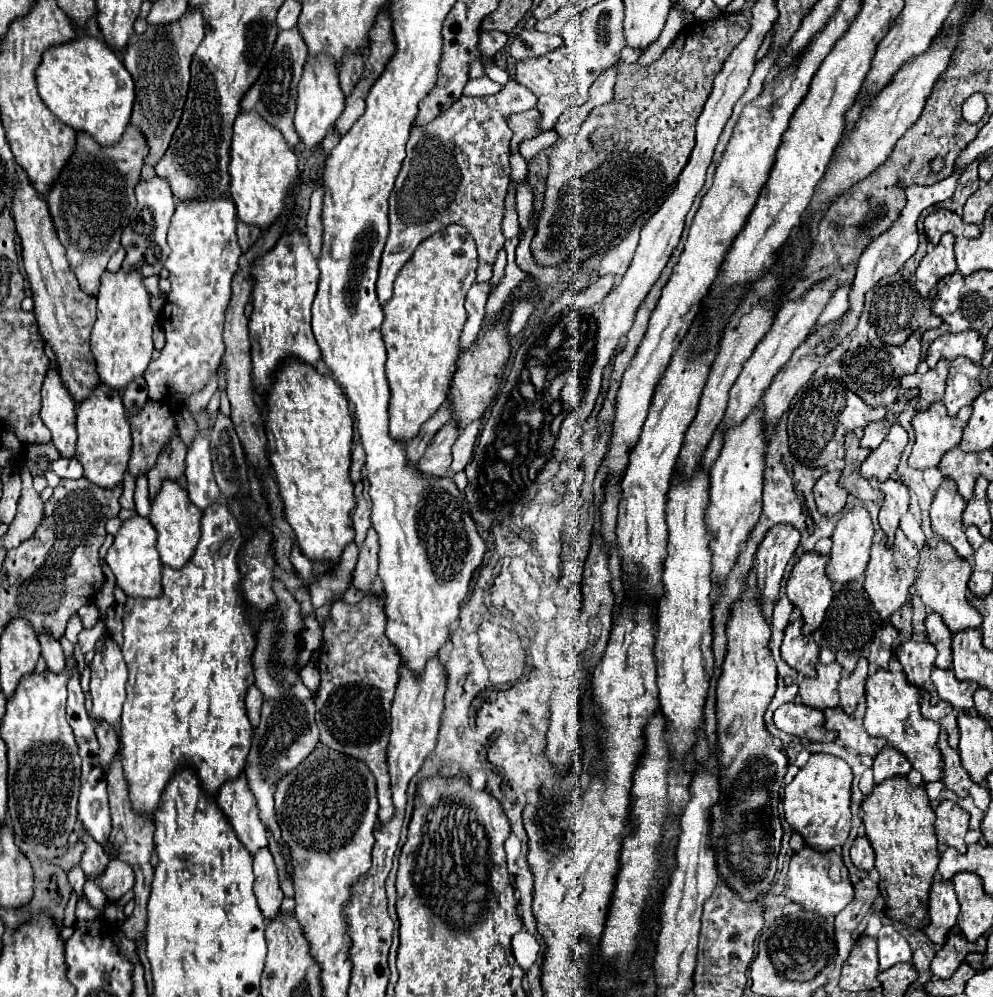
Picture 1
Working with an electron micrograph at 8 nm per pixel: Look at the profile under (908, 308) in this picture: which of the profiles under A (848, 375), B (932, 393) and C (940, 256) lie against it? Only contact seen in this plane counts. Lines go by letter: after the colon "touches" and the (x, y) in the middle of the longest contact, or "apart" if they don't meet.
A: touches (904, 342)
B: apart
C: touches (918, 291)

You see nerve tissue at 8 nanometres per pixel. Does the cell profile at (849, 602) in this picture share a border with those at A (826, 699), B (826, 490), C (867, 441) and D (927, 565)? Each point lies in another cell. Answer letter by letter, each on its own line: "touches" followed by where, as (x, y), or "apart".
A: touches (840, 666)
B: apart
C: apart
D: apart

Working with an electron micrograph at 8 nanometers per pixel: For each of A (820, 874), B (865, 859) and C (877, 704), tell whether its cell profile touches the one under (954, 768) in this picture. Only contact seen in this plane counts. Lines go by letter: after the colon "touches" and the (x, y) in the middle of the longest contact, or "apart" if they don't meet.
A: apart
B: apart
C: touches (943, 763)

